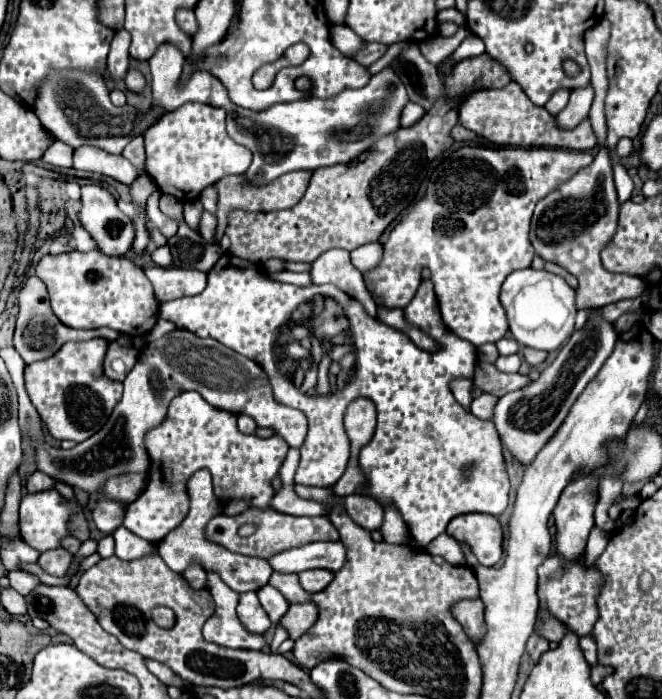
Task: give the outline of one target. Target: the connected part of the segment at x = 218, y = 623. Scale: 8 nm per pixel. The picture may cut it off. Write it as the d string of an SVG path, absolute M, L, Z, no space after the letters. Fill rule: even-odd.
M208 574L208 584L206 586L214 596L216 612L204 624L204 638L208 642L216 642L220 646L262 650L264 644L266 644L266 636L248 632L236 616L239 594L228 588L220 580L220 576L212 576L212 574Z

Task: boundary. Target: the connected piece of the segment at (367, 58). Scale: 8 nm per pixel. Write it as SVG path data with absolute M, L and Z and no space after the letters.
M366 44L366 48L362 50L362 52L358 52L356 56L354 56L354 60L356 62L364 62L366 66L370 66L370 64L374 64L384 52L386 52L386 44Z

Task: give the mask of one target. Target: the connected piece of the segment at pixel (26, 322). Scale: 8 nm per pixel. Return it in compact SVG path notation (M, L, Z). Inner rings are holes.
M30 276L26 280L26 284L22 286L20 290L20 296L18 296L18 306L20 306L20 312L18 312L18 326L30 326L30 334L24 334L24 332L14 332L14 338L12 338L12 346L16 348L16 352L26 360L26 364L30 362L36 362L36 360L44 360L52 354L56 354L62 344L66 342L80 342L80 340L92 340L92 338L106 338L108 342L114 342L118 332L116 330L108 330L108 328L96 328L96 330L74 330L74 328L68 328L64 326L52 312L50 308L50 300L48 300L48 292L46 292L46 284L38 278L38 276ZM36 348L40 348L40 358L36 358Z

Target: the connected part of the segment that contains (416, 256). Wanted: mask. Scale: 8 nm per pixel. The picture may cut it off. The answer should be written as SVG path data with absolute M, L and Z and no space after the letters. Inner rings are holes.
M480 144L462 146L432 172L424 198L394 226L388 240L384 242L382 262L364 274L374 300L390 308L408 306L420 286L420 270L430 268L442 308L442 318L452 332L464 340L470 340L474 346L504 338L508 332L508 322L498 294L504 278L518 268L528 268L536 254L530 242L530 220L534 206L592 160L594 156L590 152L568 148L488 148Z

